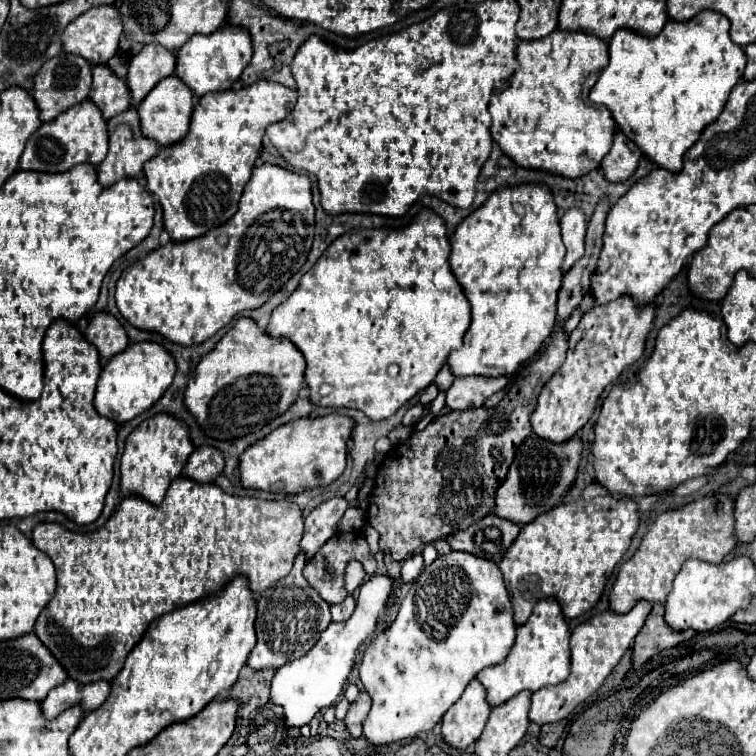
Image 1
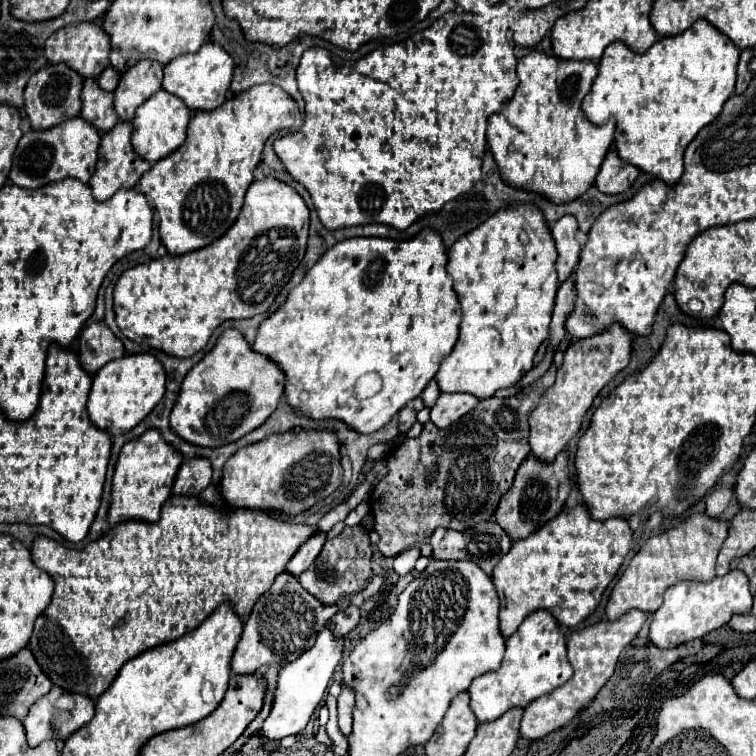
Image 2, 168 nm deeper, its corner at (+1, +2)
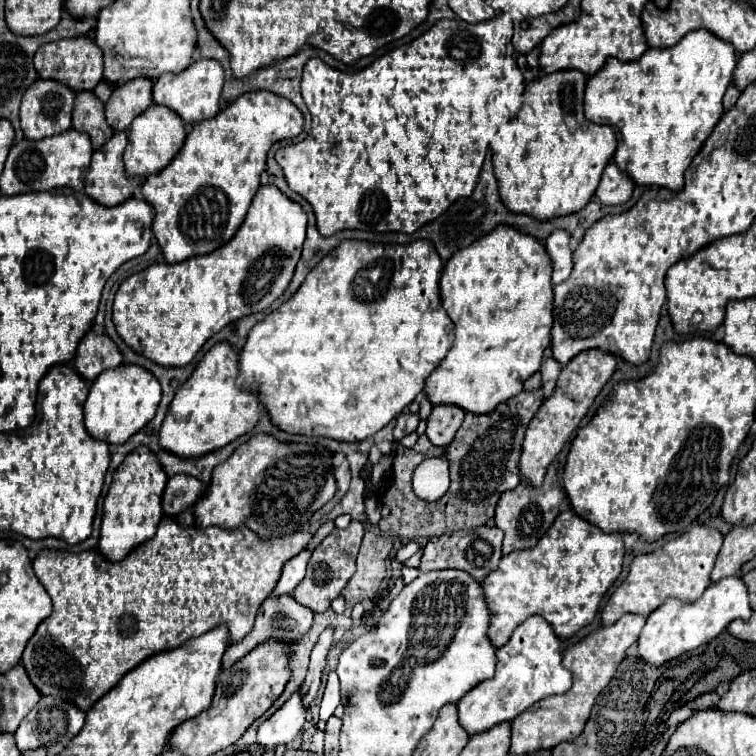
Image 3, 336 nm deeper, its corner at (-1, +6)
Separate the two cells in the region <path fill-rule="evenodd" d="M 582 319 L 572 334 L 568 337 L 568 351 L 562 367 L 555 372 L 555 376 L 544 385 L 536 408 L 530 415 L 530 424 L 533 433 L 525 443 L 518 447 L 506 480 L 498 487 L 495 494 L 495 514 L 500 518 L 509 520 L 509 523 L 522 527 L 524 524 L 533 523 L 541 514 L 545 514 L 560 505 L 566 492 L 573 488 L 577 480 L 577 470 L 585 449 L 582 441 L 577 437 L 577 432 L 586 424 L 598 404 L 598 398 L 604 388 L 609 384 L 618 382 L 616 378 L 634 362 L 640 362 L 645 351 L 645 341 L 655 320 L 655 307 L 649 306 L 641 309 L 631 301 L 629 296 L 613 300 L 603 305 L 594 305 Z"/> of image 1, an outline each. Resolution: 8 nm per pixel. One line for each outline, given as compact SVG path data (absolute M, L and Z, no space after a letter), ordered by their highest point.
M629 296L603 305L594 305L568 337L568 351L562 367L544 385L536 408L530 415L533 433L554 444L562 444L577 437L598 404L598 398L609 384L634 362L640 362L645 341L655 320L655 307L641 309Z
M532 433L529 439L518 447L506 480L496 491L495 514L522 527L524 524L533 523L538 516L560 505L566 492L575 485L584 449L585 446L578 437L562 444L554 444Z

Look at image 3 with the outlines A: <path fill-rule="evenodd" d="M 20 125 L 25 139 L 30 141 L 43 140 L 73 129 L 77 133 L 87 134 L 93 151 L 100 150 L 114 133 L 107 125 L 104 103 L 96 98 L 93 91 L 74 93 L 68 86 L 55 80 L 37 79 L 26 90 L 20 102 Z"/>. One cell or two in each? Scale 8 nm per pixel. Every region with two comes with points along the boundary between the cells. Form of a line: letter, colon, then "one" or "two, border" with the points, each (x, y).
A: two, border (76, 93), (71, 111), (71, 128)

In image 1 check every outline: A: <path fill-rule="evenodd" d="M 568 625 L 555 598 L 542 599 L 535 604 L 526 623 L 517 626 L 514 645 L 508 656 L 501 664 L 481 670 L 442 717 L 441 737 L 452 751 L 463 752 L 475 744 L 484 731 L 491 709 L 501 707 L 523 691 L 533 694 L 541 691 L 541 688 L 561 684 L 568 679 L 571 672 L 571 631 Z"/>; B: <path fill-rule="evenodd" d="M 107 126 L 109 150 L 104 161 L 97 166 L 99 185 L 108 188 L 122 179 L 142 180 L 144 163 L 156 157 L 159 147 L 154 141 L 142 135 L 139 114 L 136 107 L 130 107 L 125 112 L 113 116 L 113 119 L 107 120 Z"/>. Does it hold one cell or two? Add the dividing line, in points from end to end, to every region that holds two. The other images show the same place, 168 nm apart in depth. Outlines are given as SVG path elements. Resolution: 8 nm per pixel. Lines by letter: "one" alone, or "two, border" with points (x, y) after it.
A: two, border (477, 678), (484, 689), (485, 702), (491, 708)
B: one

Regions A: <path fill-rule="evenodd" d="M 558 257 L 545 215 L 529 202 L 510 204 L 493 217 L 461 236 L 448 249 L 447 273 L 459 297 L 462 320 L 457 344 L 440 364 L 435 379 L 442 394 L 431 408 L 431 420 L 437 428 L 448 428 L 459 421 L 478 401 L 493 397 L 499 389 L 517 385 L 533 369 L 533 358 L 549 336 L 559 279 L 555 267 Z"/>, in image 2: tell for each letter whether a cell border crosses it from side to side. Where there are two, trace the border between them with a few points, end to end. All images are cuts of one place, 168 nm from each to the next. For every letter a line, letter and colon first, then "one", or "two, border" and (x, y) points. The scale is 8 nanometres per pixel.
A: two, border (442, 393), (452, 391), (468, 392), (479, 399)

